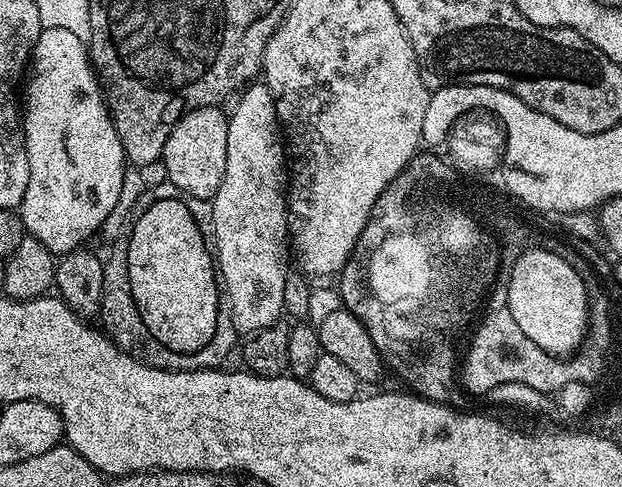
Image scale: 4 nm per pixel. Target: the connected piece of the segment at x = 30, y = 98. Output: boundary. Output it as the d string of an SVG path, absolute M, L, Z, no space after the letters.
M49 27L41 30L38 41L32 46L30 56L30 66L26 71L26 87L28 83L28 92L22 95L22 126L24 128L24 144L28 150L28 160L30 161L30 185L26 185L26 197L20 202L18 212L20 219L24 222L25 232L29 236L37 239L56 257L66 254L68 251L74 251L78 247L85 246L92 234L99 232L104 226L111 210L118 205L119 193L122 190L124 170L126 160L122 141L118 141L118 133L112 124L112 116L108 113L108 105L104 101L104 93L100 85L100 80L93 68L90 58L89 48L85 40L74 37L74 33L69 33L67 29L50 29Z

